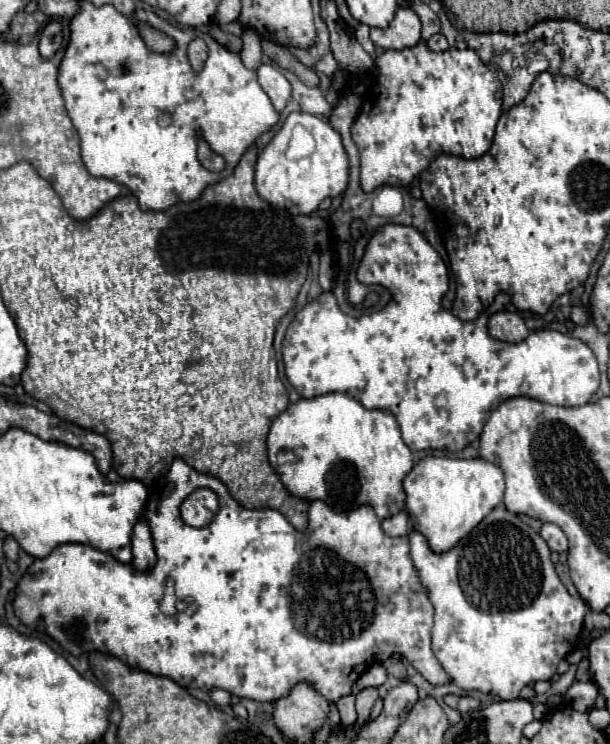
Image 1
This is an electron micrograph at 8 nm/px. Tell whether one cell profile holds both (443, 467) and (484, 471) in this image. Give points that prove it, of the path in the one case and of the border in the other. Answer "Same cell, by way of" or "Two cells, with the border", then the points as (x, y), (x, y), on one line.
Same cell, by way of (464, 465)

